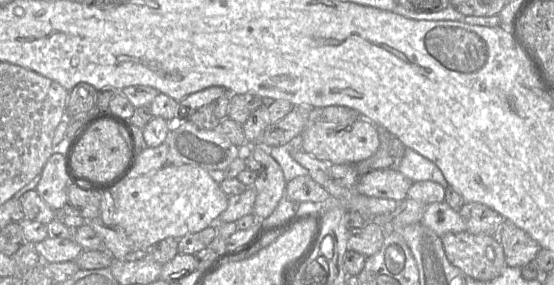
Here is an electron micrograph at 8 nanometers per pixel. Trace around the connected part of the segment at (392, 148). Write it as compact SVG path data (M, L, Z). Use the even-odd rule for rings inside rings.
M377 127L380 142L378 150L369 159L354 165L360 176L374 170L398 170L404 157L405 146L399 138L385 128Z

